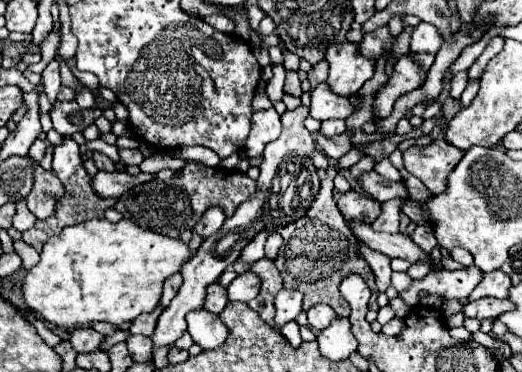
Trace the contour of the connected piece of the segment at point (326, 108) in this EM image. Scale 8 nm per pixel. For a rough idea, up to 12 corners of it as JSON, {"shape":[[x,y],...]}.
{"shape":[[326,82],[312,88],[310,116],[320,122],[354,114],[350,98]]}

